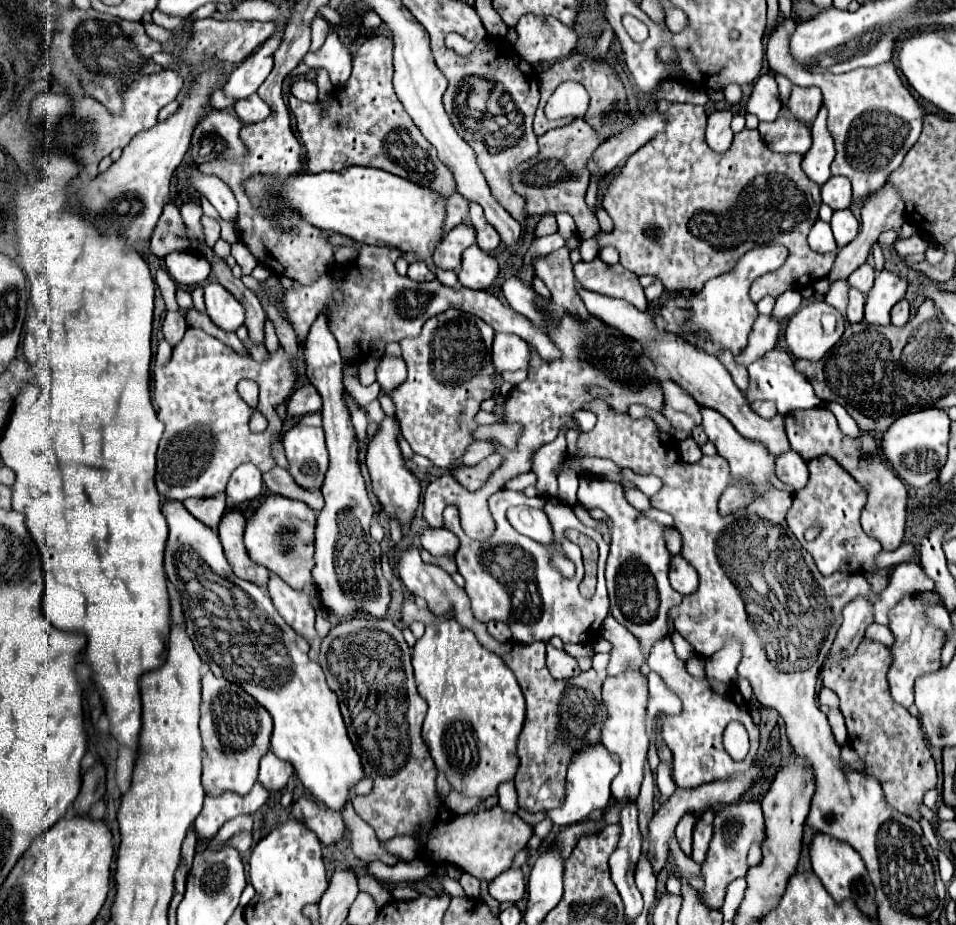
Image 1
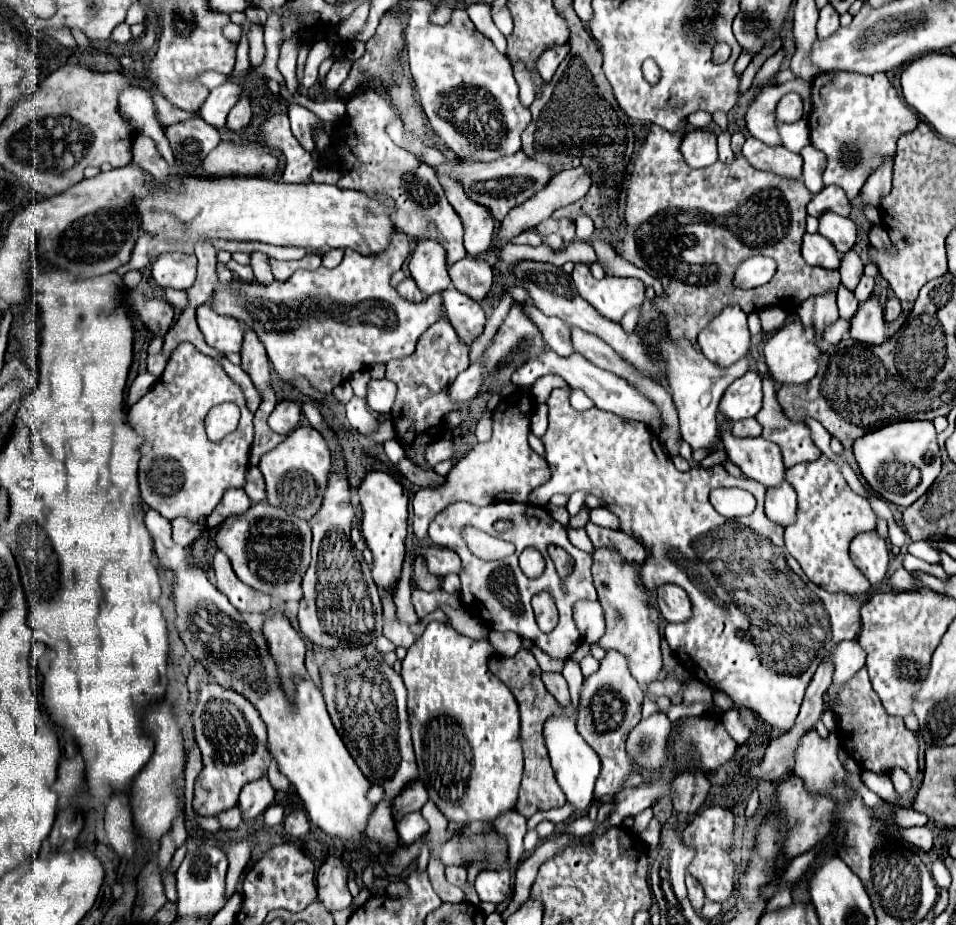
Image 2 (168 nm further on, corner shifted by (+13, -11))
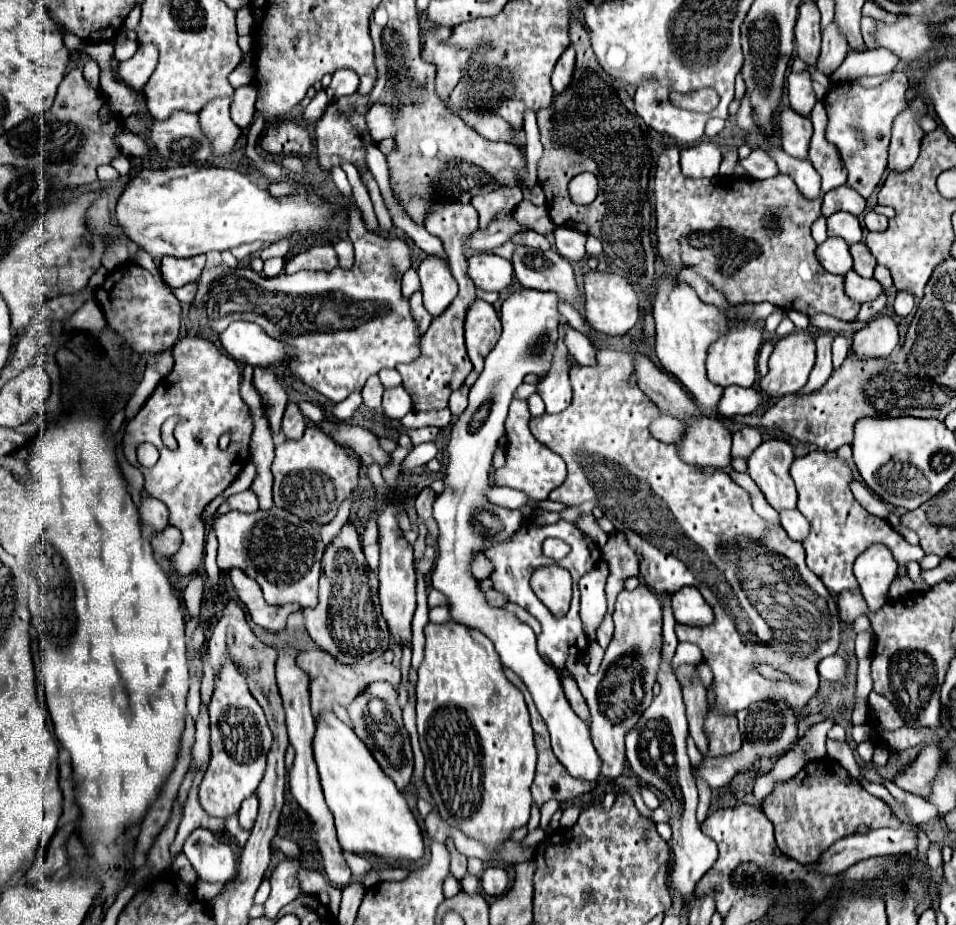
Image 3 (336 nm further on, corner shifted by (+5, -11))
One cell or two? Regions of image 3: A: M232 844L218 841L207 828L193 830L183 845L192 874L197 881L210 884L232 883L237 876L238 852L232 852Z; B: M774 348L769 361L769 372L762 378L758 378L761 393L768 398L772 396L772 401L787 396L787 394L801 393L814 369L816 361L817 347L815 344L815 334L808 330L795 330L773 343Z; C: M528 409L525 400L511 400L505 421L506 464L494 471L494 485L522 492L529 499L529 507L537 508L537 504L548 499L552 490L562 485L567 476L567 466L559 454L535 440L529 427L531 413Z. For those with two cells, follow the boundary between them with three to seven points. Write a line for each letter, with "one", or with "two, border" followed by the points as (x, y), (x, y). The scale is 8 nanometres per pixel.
A: one
B: one
C: one

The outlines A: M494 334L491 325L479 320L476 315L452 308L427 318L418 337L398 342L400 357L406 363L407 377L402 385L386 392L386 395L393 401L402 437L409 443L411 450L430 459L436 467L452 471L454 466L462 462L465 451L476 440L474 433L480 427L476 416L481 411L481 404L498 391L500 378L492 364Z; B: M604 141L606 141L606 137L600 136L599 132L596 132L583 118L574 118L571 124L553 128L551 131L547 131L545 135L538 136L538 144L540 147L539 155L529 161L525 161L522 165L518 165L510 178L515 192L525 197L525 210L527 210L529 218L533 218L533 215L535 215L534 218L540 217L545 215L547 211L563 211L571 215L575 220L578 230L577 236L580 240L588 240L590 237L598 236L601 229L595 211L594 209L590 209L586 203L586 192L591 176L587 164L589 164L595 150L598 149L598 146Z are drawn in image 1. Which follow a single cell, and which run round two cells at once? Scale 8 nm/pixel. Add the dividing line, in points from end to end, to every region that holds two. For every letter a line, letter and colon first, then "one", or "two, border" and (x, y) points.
A: one
B: one

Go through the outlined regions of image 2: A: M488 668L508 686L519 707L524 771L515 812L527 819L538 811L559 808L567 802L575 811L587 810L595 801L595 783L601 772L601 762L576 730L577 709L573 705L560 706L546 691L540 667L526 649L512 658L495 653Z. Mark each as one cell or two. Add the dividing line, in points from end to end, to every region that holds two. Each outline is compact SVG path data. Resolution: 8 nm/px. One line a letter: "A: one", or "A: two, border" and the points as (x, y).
A: two, border (575, 715), (565, 713), (553, 714), (542, 725), (543, 744), (557, 784), (567, 801)

